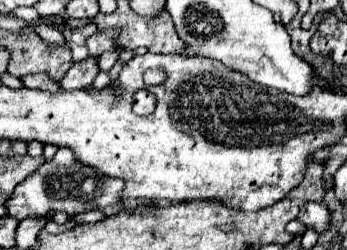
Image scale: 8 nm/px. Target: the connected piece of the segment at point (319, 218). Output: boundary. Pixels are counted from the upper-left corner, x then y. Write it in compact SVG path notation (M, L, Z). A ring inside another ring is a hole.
M308 201L302 209L298 219L306 225L306 227L314 227L316 231L326 231L328 227L328 207L324 203L316 203L316 201Z

